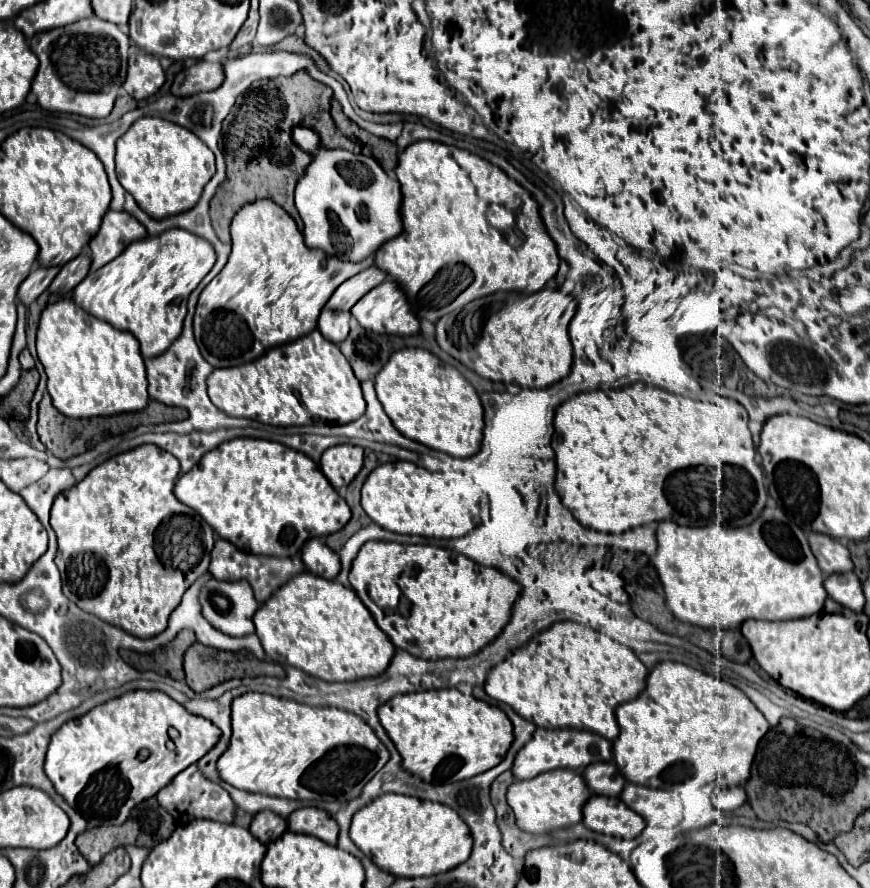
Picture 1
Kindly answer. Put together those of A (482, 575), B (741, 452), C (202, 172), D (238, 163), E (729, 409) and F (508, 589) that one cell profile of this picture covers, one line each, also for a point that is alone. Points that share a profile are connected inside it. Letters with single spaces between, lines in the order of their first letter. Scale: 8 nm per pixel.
A F
B E
C
D

